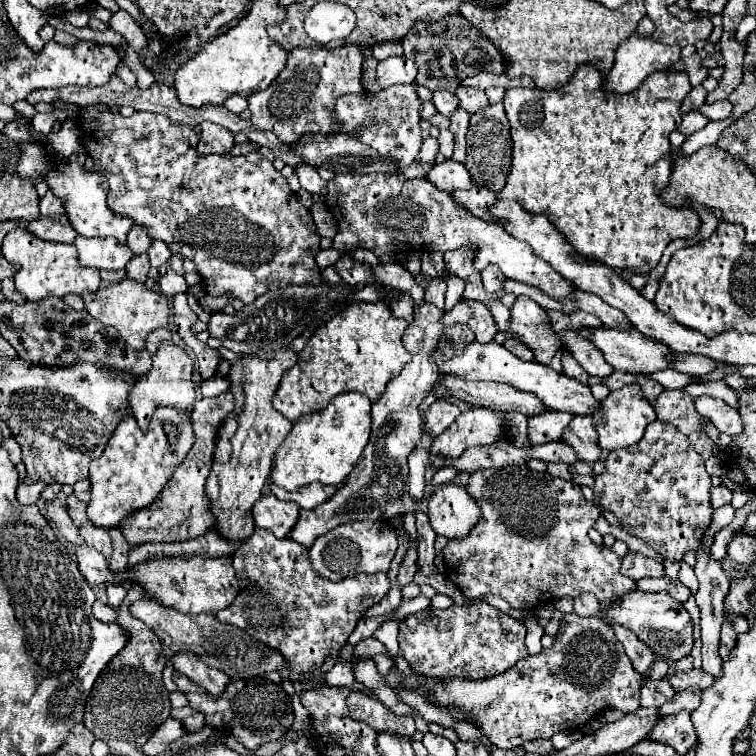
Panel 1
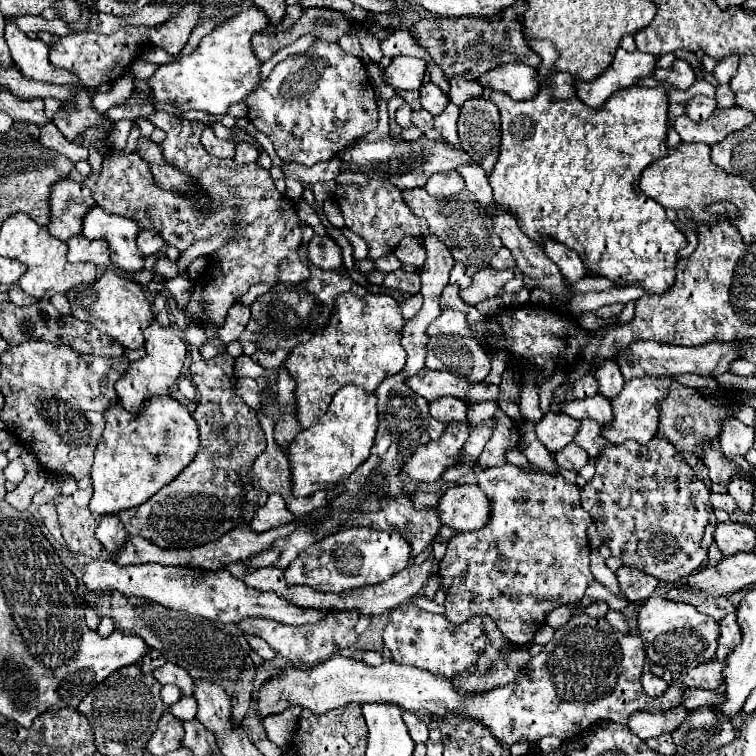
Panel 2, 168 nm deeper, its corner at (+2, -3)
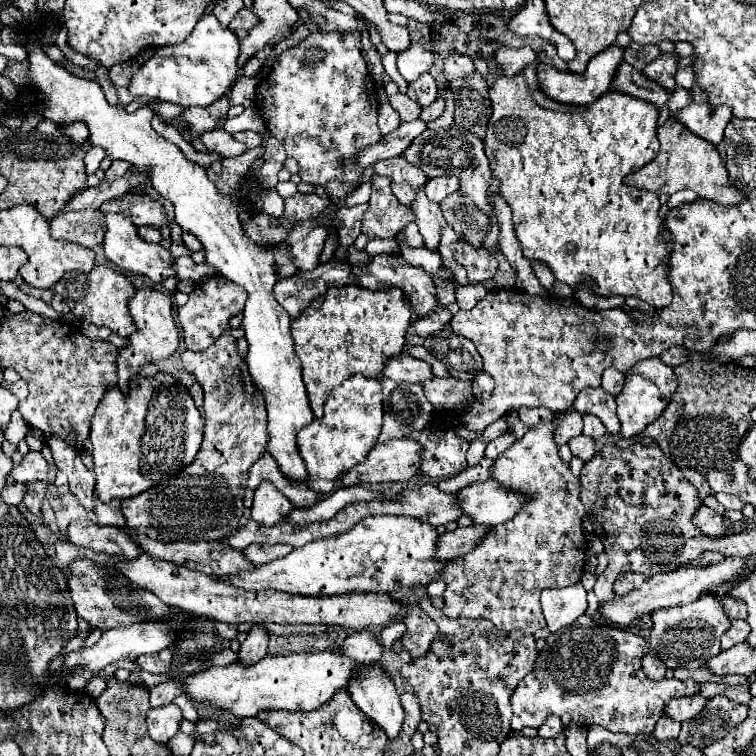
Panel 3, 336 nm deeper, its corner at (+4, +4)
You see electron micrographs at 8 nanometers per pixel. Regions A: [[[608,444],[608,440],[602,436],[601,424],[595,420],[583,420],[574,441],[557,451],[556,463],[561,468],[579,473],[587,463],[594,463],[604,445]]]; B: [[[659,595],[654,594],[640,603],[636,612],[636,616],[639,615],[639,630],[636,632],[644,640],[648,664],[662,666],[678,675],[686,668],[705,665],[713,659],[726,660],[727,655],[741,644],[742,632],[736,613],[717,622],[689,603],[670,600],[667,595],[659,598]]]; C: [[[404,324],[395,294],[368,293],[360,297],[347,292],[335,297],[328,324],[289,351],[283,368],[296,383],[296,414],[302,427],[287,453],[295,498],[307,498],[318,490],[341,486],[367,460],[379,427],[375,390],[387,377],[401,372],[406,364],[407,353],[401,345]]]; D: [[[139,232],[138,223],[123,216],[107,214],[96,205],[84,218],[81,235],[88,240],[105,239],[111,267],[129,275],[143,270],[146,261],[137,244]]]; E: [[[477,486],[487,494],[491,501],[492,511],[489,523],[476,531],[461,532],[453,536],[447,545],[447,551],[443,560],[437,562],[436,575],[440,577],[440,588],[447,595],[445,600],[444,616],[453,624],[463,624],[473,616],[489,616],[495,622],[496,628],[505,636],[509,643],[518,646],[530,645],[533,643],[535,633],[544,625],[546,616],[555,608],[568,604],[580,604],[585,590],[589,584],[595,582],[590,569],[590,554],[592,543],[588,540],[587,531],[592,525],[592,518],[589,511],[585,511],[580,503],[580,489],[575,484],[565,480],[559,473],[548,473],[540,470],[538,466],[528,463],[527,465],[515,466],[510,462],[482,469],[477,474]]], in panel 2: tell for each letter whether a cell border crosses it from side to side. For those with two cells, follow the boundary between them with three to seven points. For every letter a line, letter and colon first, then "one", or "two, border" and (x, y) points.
A: two, border (574, 440), (586, 451), (590, 461)
B: two, border (719, 622), (720, 635), (715, 650), (716, 658)
C: two, border (373, 393), (355, 384), (344, 385), (332, 396), (327, 409), (316, 422), (302, 429)
D: one
E: one

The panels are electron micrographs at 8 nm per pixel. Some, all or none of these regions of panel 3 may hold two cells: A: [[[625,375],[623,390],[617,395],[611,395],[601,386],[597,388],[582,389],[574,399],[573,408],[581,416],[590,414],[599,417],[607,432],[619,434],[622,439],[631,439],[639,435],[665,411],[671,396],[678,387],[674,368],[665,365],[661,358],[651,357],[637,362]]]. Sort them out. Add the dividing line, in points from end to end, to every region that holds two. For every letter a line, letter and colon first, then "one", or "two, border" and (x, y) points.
A: two, border (614, 396), (615, 411), (619, 422), (618, 432)

